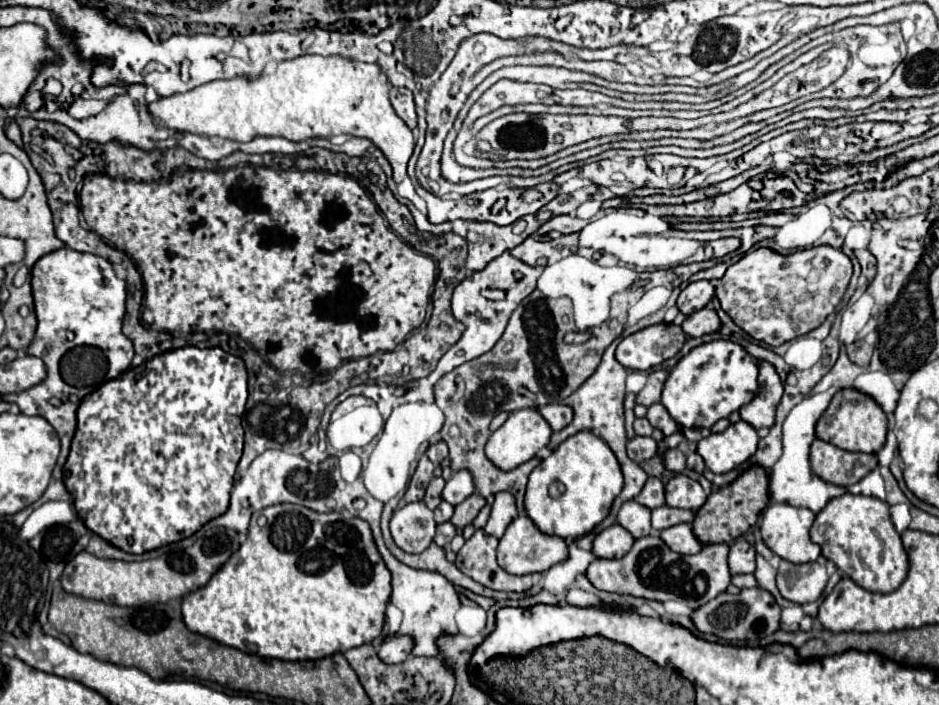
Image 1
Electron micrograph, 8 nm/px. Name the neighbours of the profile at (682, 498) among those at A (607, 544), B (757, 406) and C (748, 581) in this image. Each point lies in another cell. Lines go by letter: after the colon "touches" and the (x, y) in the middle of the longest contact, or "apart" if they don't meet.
A: apart
B: apart
C: apart

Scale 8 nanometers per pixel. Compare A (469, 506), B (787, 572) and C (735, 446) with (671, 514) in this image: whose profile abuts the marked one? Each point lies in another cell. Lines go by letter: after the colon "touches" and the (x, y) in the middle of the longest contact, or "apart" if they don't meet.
A: apart
B: apart
C: apart

